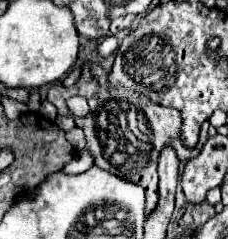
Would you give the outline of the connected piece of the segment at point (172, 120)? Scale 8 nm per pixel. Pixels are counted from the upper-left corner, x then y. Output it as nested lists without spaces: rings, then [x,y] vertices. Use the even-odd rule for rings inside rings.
[[[88,64],[82,68],[80,80],[72,88],[52,86],[48,90],[48,100],[58,108],[60,116],[70,114],[66,108],[66,100],[70,96],[84,96],[90,104],[90,114],[86,118],[76,118],[76,126],[86,132],[86,150],[94,158],[94,166],[108,170],[128,182],[136,182],[146,190],[146,216],[154,212],[158,206],[158,154],[166,144],[172,144],[178,159],[185,164],[190,158],[196,157],[208,139],[209,121],[205,121],[199,133],[199,140],[195,148],[188,149],[182,143],[180,130],[182,128],[182,114],[180,110],[166,108],[152,104],[146,96],[126,90],[126,88],[112,88],[106,84],[106,72],[98,64]]]

